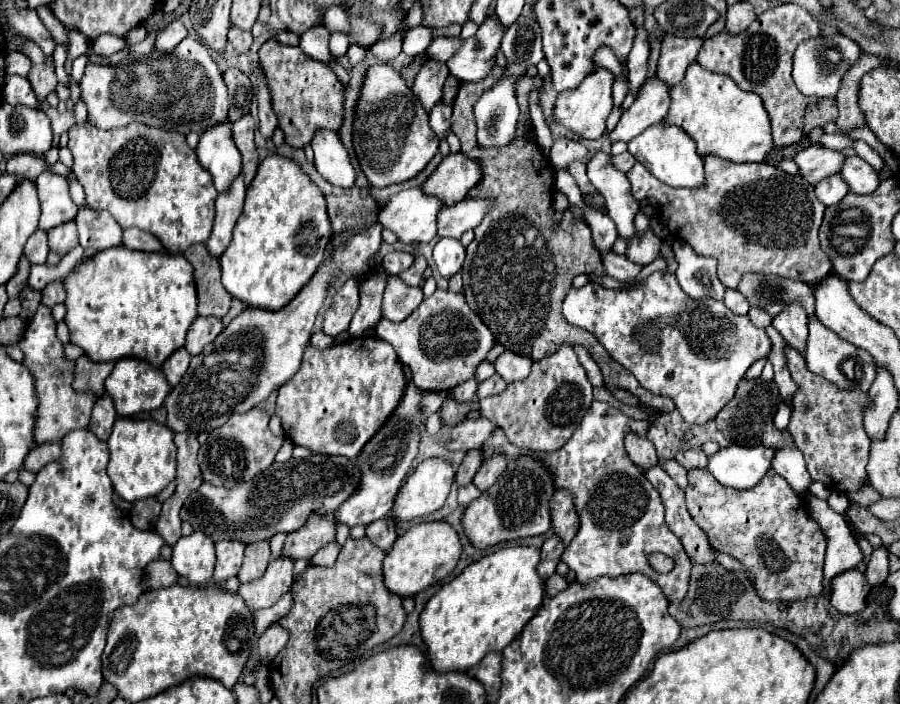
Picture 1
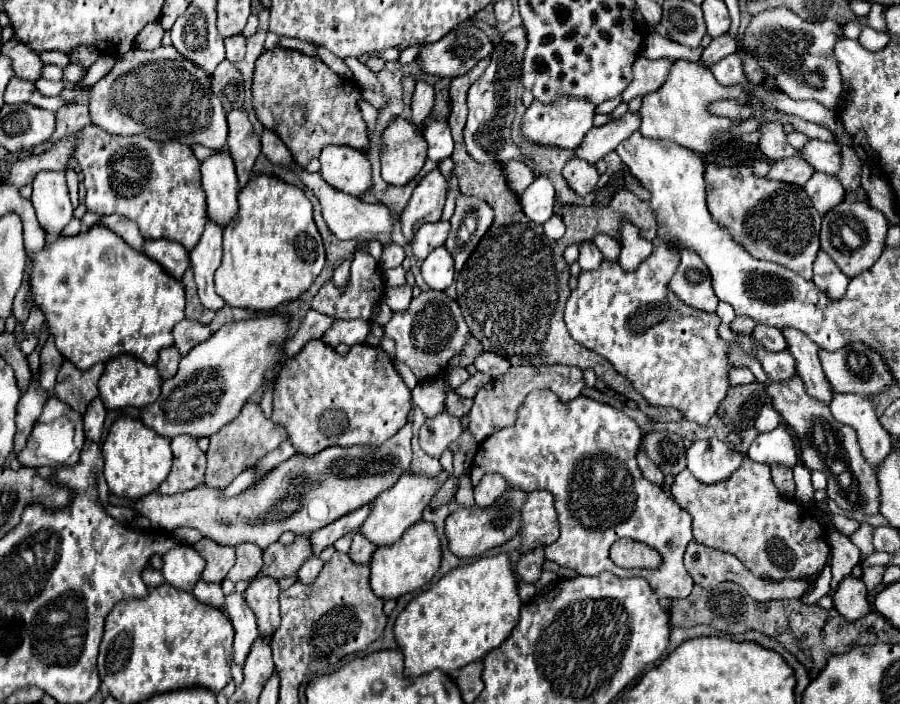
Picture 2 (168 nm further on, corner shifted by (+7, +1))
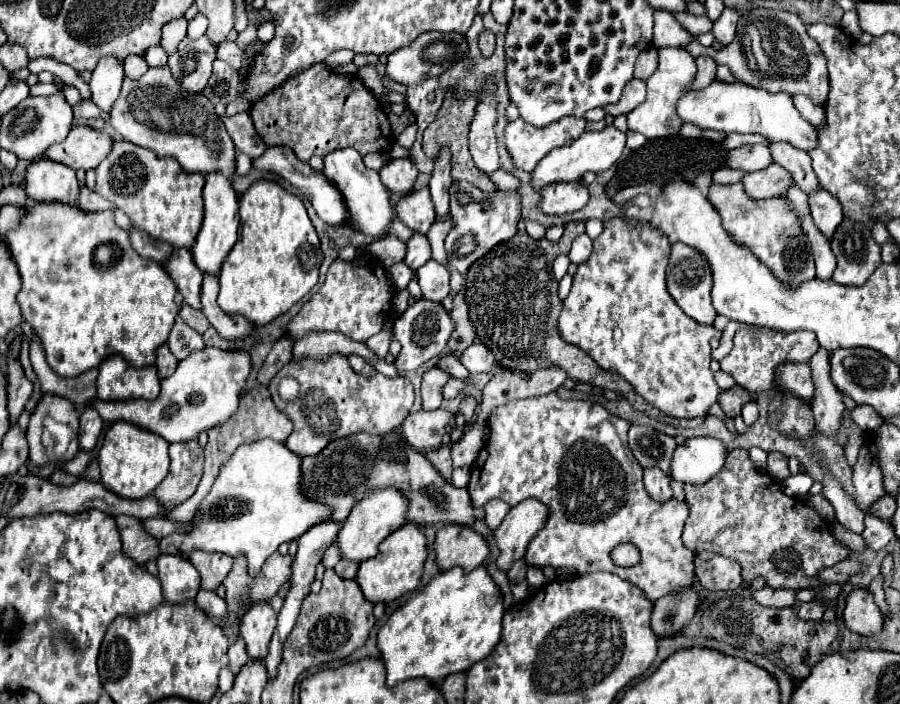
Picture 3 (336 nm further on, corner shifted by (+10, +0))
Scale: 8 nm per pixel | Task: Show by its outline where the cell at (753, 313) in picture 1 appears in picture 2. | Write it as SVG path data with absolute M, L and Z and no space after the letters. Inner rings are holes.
M736 316L730 326L732 326L732 330L738 330L738 332L742 332L742 330L744 332L752 332L756 322L752 318L748 318L748 316Z

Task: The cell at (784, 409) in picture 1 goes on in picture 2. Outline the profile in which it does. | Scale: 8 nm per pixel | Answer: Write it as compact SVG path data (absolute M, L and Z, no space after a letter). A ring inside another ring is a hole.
M766 404L764 408L762 408L762 412L760 412L760 416L756 418L756 430L762 434L762 432L770 432L770 430L774 430L778 424L782 422L782 418L780 418L780 414L774 410L774 406L772 404Z

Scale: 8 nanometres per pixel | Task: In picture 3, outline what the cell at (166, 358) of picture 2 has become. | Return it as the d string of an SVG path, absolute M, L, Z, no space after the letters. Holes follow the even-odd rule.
M161 345L161 347L157 349L157 361L155 361L155 367L157 367L161 379L163 379L163 377L169 377L169 375L175 371L177 363L179 363L179 361L173 357L173 353L169 351L167 345Z

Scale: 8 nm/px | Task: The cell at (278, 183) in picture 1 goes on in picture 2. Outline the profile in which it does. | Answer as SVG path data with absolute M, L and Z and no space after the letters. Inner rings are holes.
M258 174L240 190L238 204L238 214L224 228L224 258L214 276L216 292L228 306L272 312L282 302L296 300L304 290L308 290L324 268L324 246L312 216L312 202L298 186L286 184L272 174Z

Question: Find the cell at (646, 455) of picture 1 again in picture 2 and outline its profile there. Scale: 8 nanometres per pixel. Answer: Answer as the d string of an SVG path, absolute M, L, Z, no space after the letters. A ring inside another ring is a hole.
M640 448L638 450L638 468L640 468L640 472L644 474L644 478L646 480L650 480L652 484L662 484L662 478L664 478L664 474L660 472L660 468L656 468L656 464L652 464L652 460L648 458L648 454L644 452L644 448Z

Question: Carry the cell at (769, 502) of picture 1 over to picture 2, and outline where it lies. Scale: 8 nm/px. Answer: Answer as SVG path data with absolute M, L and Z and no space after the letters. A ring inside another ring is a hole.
M746 458L740 472L736 472L734 476L718 484L702 484L692 476L692 472L682 470L674 478L670 492L682 508L688 508L688 514L692 516L694 540L704 546L734 554L750 572L754 572L754 576L760 576L766 580L788 580L788 578L812 580L820 574L820 570L828 562L830 546L826 542L826 536L822 534L822 526L798 502L778 494L772 482L768 464L756 464Z

